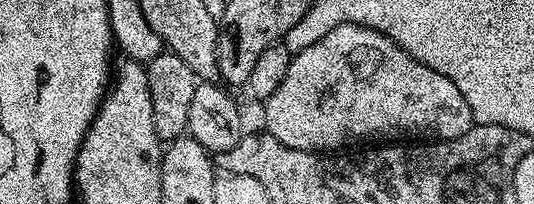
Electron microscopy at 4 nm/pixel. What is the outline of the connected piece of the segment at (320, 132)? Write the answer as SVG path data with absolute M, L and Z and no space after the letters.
M341 24L336 30L324 34L320 42L308 46L308 50L293 53L284 82L264 102L266 108L265 131L273 134L284 146L292 146L305 152L338 150L349 140L366 142L394 142L399 138L429 138L451 140L460 138L475 125L474 115L464 102L464 94L456 85L448 82L444 74L436 74L416 58L412 58L399 44L391 42L375 28L359 24Z

